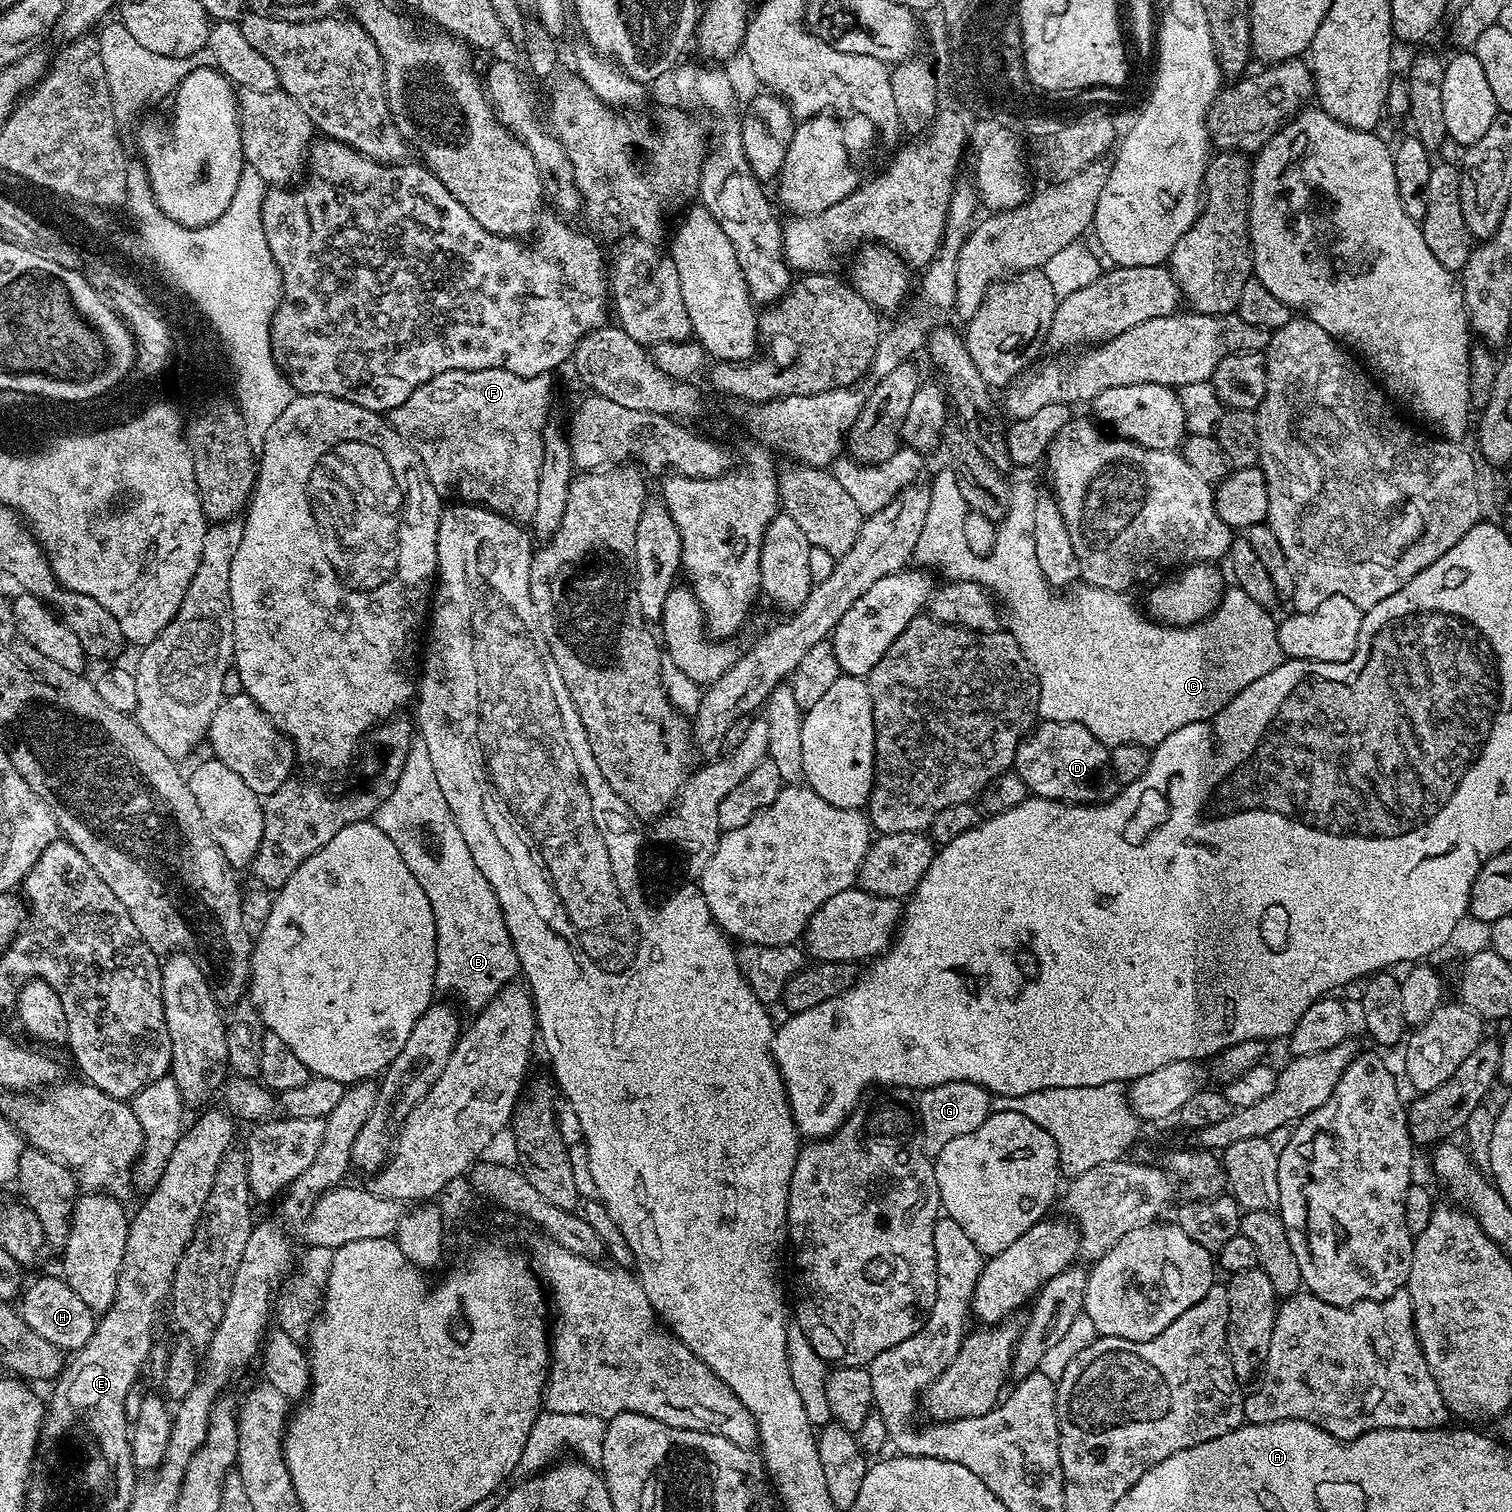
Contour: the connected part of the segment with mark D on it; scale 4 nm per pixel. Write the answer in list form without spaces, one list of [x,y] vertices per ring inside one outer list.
[[[1040,720],[1032,731],[1020,741],[1016,751],[1014,771],[1026,782],[1029,793],[1047,800],[1064,800],[1067,804],[1095,804],[1107,802],[1116,795],[1118,781],[1112,775],[1112,758],[1109,745],[1104,744],[1086,726],[1078,722],[1058,722],[1057,720]]]

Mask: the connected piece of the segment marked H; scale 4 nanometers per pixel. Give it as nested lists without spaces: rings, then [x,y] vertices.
[[[44,1276],[34,1281],[29,1288],[27,1285],[19,1297],[18,1311],[34,1334],[46,1338],[46,1342],[54,1342],[54,1346],[71,1354],[90,1342],[90,1334],[94,1334],[98,1316],[90,1310],[90,1306],[86,1306],[86,1302],[82,1302],[82,1298],[78,1298],[78,1294],[74,1294],[67,1280],[56,1276]]]

